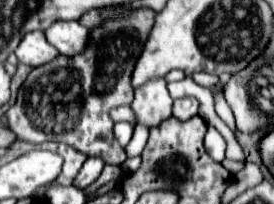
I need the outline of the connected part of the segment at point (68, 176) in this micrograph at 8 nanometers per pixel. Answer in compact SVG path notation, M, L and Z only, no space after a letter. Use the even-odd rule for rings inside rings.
M56 143L56 151L64 157L64 169L62 169L60 177L52 185L56 185L56 183L72 185L72 179L78 175L78 169L86 161L86 157L82 153L78 153L76 149L70 149L68 145L62 145L62 143Z

